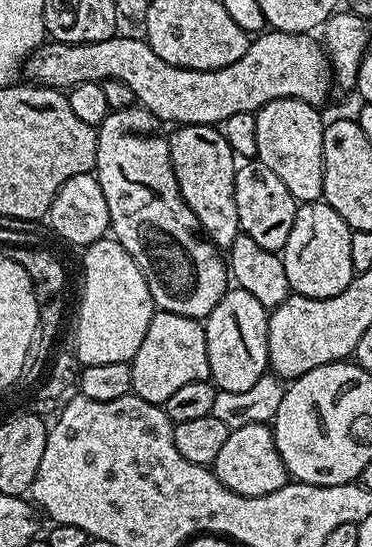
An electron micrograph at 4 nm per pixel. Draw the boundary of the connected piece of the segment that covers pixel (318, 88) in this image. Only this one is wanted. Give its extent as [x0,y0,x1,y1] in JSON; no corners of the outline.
[24,29,332,126]

